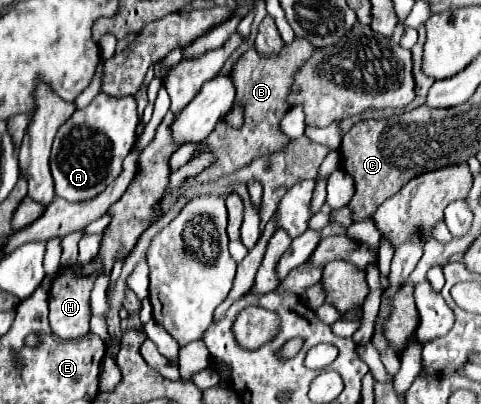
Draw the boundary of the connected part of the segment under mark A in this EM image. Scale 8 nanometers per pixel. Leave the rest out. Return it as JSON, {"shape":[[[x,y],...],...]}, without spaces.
{"shape":[[[99,92],[87,108],[75,110],[73,116],[59,128],[51,150],[55,194],[69,202],[83,202],[99,196],[107,184],[119,176],[121,162],[137,138],[137,122],[139,114],[135,96],[117,98]]]}

